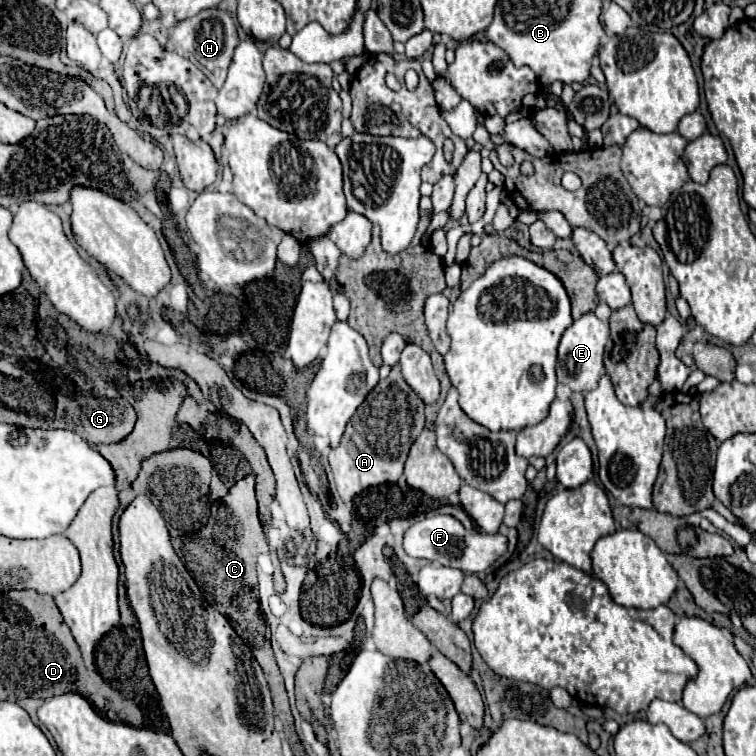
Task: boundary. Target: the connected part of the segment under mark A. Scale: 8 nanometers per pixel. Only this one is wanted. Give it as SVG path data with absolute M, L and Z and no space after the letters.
M394 365L390 375L380 379L378 385L366 395L364 403L346 425L340 445L328 455L340 497L348 501L372 485L396 483L402 477L408 449L424 429L424 423L422 399L404 381L400 365Z

